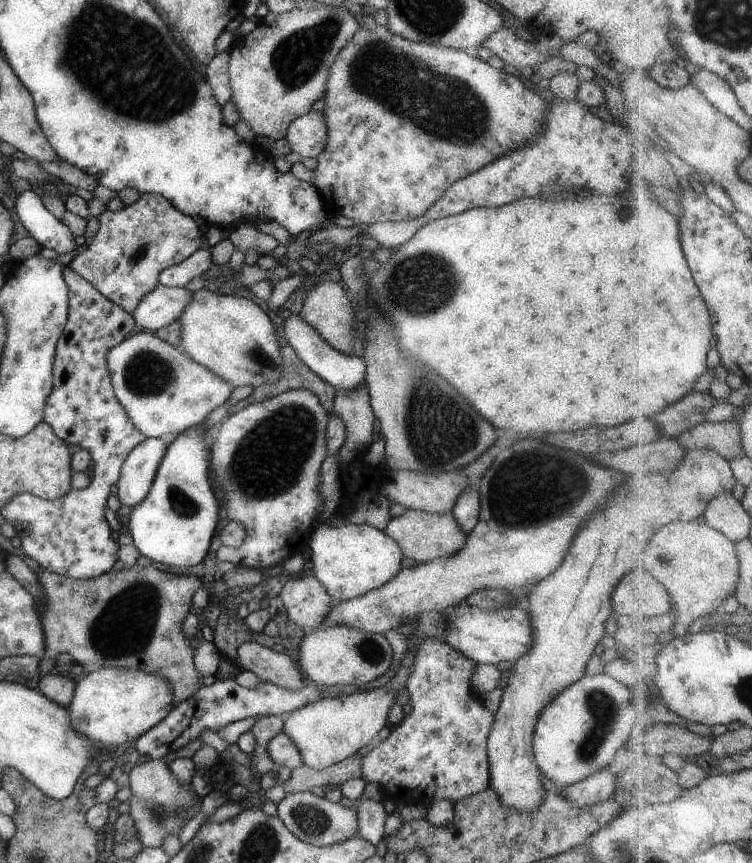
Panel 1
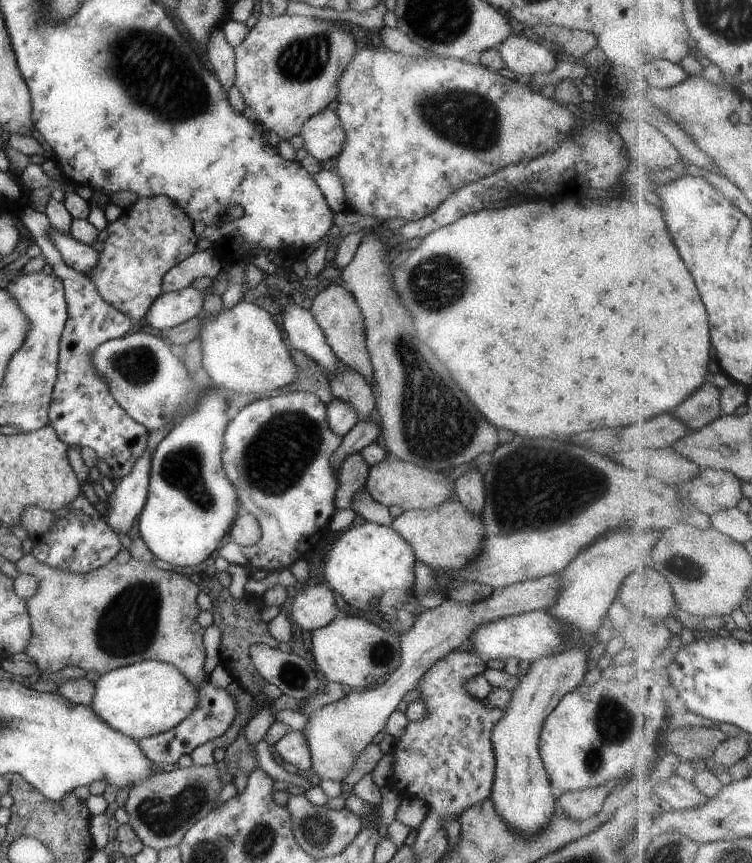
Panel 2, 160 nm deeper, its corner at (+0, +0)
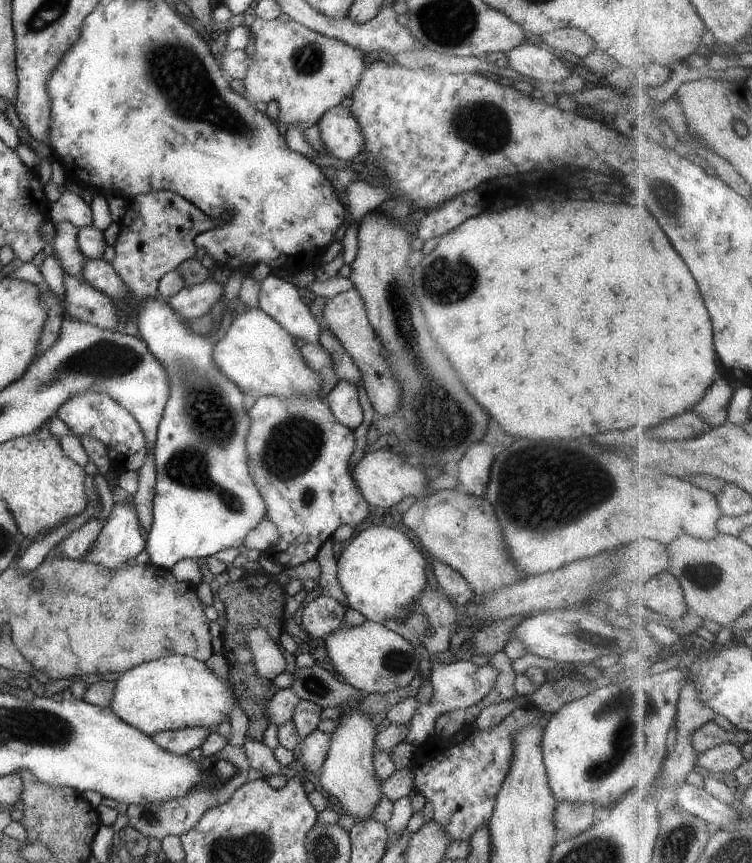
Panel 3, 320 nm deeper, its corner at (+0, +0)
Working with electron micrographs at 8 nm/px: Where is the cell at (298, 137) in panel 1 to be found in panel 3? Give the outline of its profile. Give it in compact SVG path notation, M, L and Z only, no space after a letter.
M331 107L323 113L316 125L327 154L349 161L358 160L362 155L364 138L347 107Z

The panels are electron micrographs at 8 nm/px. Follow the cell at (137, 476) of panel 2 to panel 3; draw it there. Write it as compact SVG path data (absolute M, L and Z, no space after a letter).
M114 503L97 538L93 539L78 561L114 571L125 565L129 558L137 556L145 545L145 540L139 532L139 522L133 503L127 505Z

